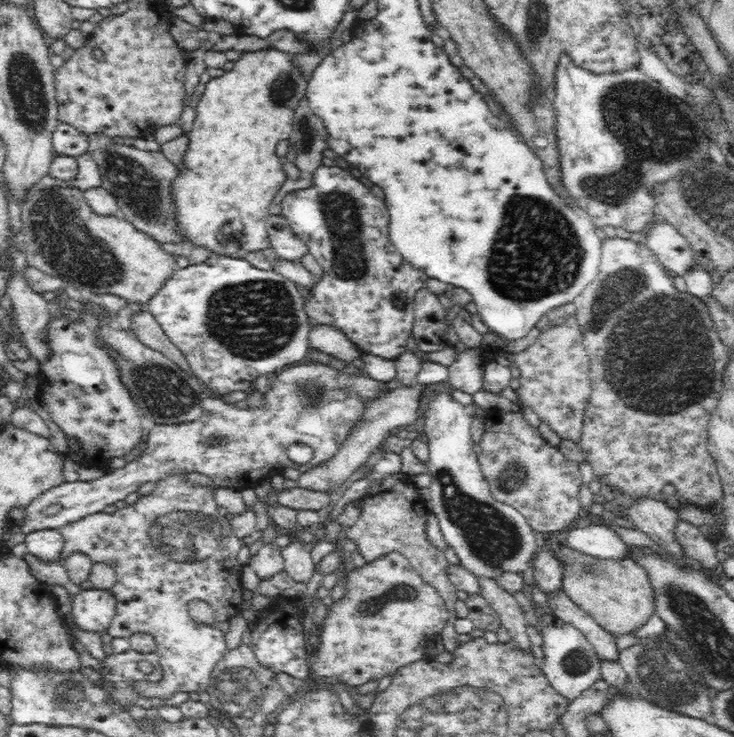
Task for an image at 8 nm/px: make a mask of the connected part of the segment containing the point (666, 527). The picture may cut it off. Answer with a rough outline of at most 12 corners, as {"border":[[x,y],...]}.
{"border":[[636,496],[627,513],[630,526],[668,549],[685,553],[675,540],[679,516],[669,505]]}

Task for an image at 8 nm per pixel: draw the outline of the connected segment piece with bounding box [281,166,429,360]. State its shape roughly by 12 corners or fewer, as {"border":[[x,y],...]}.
{"border":[[320,166],[281,215],[323,270],[310,330],[407,350],[429,276],[392,246],[380,193]]}

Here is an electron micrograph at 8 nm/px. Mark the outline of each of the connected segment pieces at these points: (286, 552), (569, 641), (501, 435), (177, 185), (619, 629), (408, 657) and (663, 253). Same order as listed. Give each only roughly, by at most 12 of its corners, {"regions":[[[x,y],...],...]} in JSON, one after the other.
{"regions":[[[303,543],[281,548],[285,572],[308,583],[314,574],[311,552]],[[539,612],[539,667],[569,701],[601,679],[588,639]],[[520,412],[477,454],[494,500],[542,534],[580,516],[578,465]],[[242,51],[205,84],[172,185],[176,227],[240,257],[271,246],[272,158],[309,78]],[[564,547],[562,590],[604,630],[654,615],[647,570]],[[397,551],[344,575],[313,669],[360,686],[425,660],[450,610]],[[662,218],[644,244],[668,271],[695,264],[690,243]]]}

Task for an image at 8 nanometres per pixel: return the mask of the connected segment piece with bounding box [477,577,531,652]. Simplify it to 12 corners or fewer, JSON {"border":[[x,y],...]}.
{"border":[[477,577],[481,595],[520,649],[529,650],[525,613],[494,579]]}

